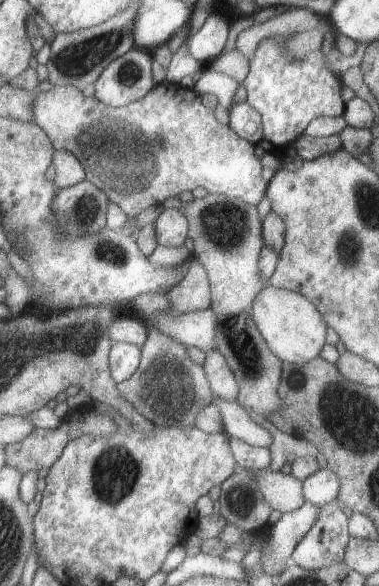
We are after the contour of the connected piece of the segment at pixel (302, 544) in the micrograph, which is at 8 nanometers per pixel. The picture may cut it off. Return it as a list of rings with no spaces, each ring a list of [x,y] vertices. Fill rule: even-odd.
[[[338,500],[319,507],[315,525],[300,539],[292,562],[306,570],[342,562],[349,541],[349,518]]]

